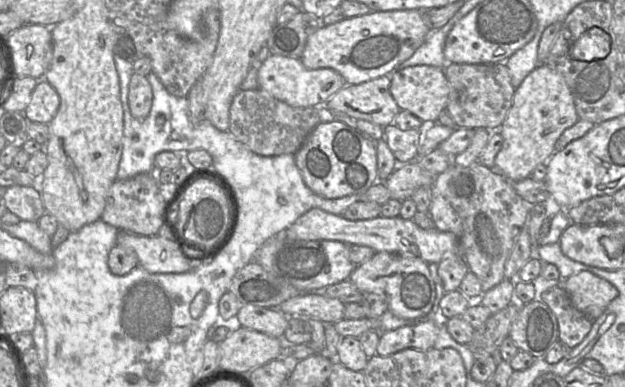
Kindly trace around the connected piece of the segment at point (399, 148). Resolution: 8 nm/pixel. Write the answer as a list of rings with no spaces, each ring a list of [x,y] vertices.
[[[394,124],[383,127],[383,139],[399,164],[416,159],[422,136],[423,132],[419,129],[401,130]]]

